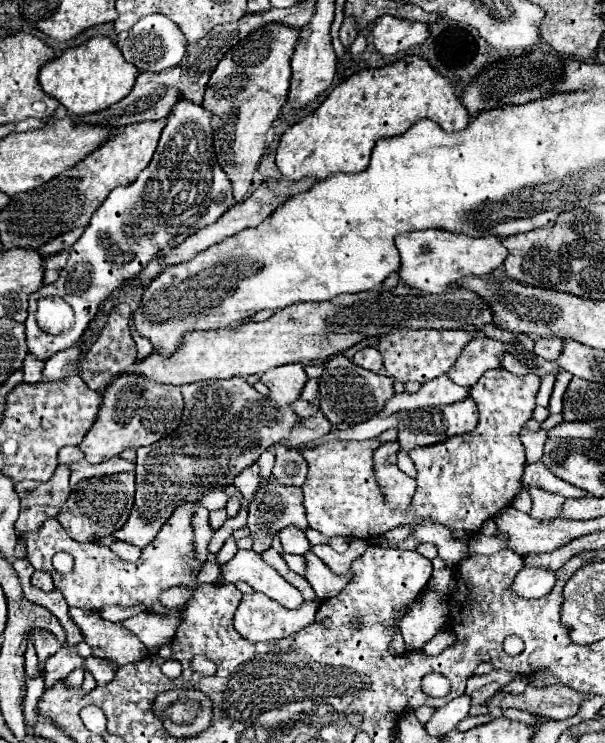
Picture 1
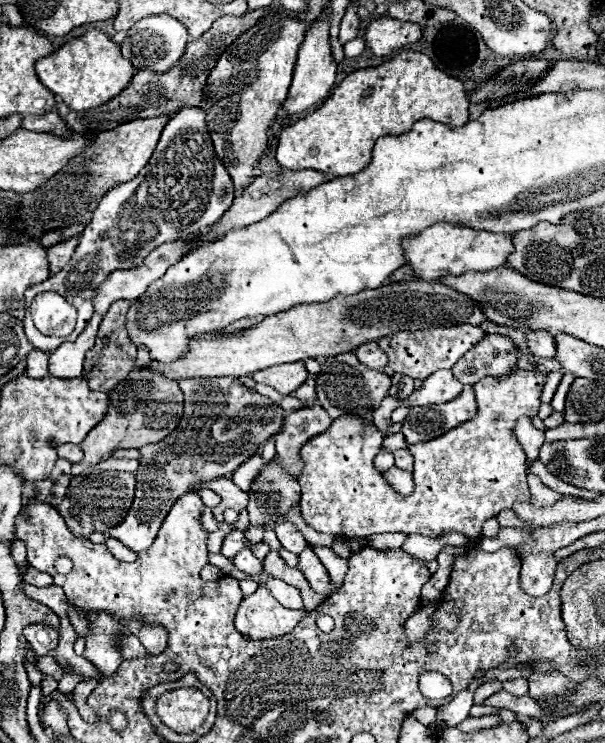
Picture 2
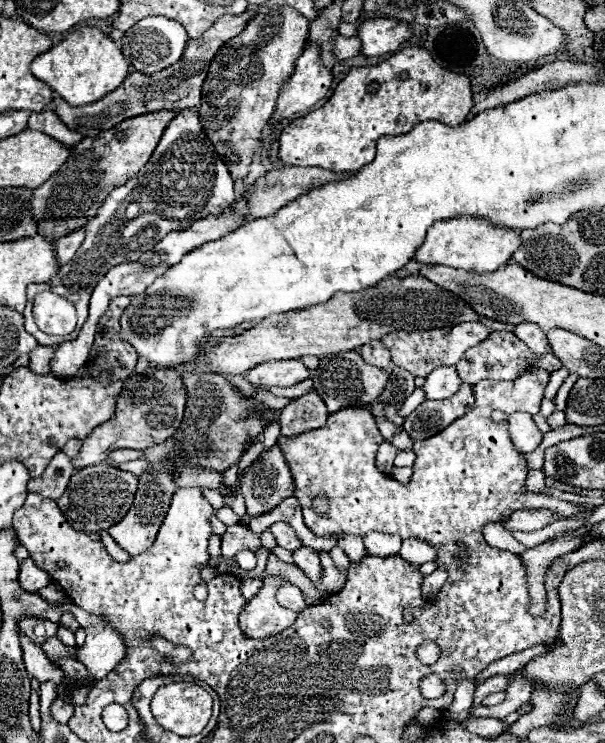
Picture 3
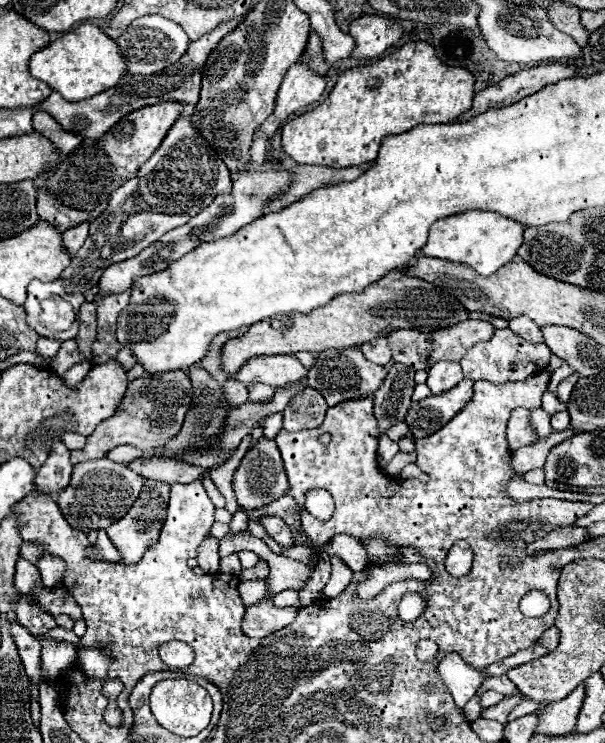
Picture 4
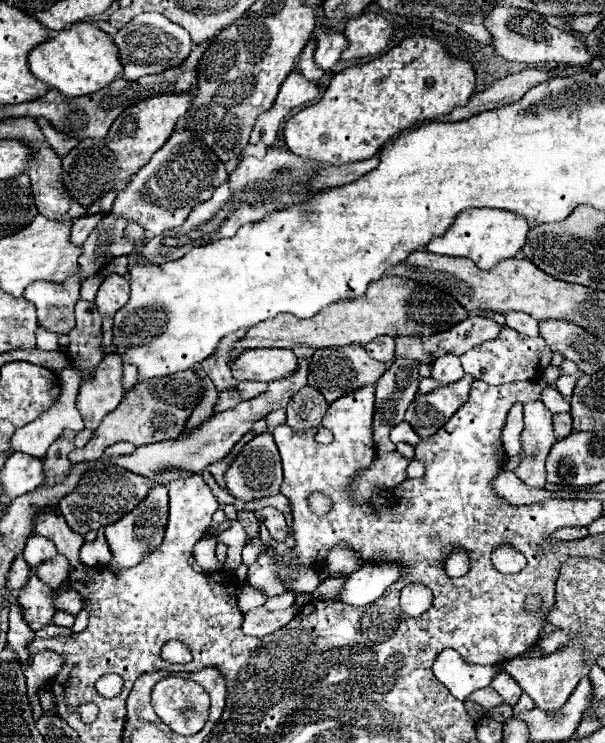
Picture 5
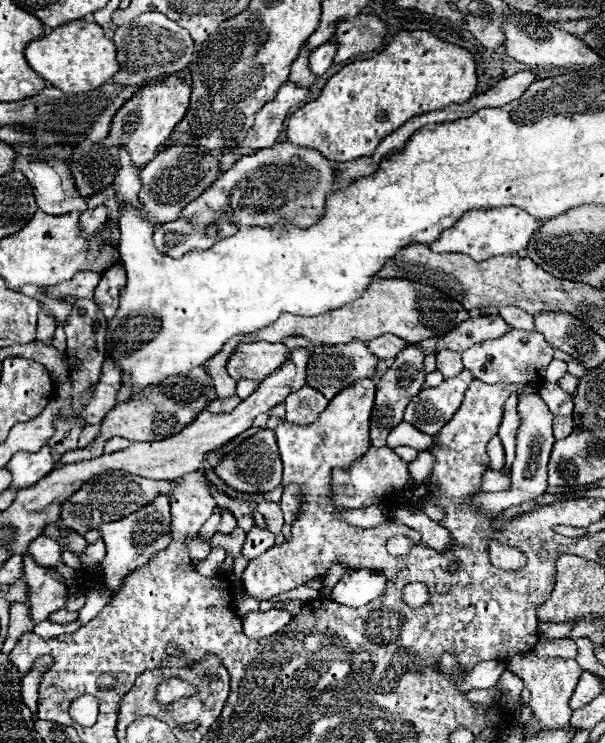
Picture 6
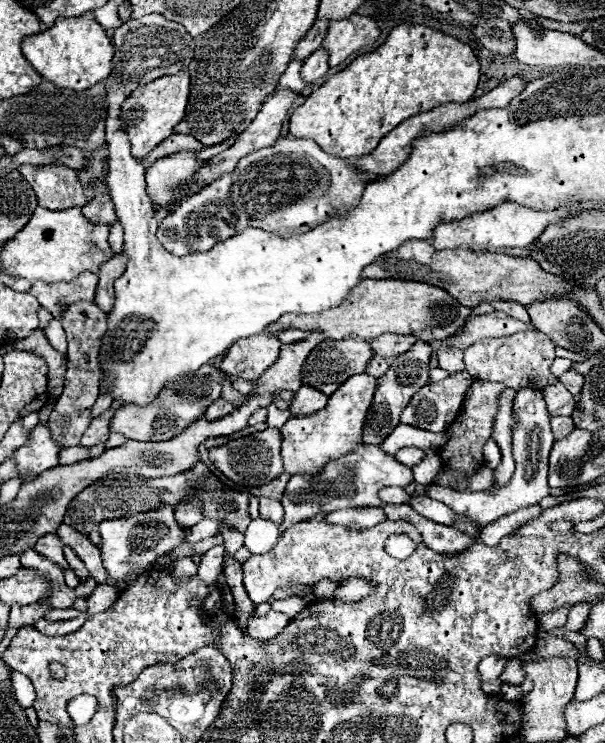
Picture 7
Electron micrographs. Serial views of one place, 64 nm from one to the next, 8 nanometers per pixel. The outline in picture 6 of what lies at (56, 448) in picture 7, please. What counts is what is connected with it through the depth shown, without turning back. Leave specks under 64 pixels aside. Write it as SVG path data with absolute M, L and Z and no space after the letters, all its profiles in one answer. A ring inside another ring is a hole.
M44 444L40 452L16 452L12 460L8 462L8 468L12 472L12 486L18 490L34 486L42 476L52 472L56 466L50 446Z

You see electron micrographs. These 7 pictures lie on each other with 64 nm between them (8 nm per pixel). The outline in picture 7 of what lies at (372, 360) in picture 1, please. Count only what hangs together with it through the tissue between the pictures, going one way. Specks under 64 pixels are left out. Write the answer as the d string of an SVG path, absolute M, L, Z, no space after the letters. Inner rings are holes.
M382 334L374 340L370 340L370 346L376 354L384 356L384 358L390 358L390 356L398 356L398 354L404 354L408 352L414 342L418 342L416 336L398 336L398 334Z

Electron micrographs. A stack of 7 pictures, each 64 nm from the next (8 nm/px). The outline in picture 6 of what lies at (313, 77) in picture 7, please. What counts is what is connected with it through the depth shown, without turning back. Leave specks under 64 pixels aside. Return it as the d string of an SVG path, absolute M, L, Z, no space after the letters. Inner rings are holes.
M326 42L326 44L318 46L316 50L312 50L312 54L310 54L310 64L308 64L310 72L312 72L316 78L322 76L322 74L332 66L334 54L336 54L334 42Z

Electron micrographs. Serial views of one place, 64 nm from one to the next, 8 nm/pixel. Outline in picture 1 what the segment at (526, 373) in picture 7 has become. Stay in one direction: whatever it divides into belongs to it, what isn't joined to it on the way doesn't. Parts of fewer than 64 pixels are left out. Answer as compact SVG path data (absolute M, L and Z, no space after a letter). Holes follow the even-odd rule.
M478 336L462 350L448 376L460 386L474 386L488 370L502 368L500 358L506 354L506 344L486 336Z

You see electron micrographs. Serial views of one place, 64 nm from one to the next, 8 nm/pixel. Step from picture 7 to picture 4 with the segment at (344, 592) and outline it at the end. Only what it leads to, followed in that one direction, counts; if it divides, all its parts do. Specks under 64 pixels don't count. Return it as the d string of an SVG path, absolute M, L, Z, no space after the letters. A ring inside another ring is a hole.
M378 564L378 566L370 566L368 574L364 580L360 580L354 588L354 594L358 596L360 602L366 602L374 596L380 594L380 590L384 590L388 584L396 582L396 580L404 580L404 578L420 578L420 580L428 580L430 578L430 568L426 564Z

